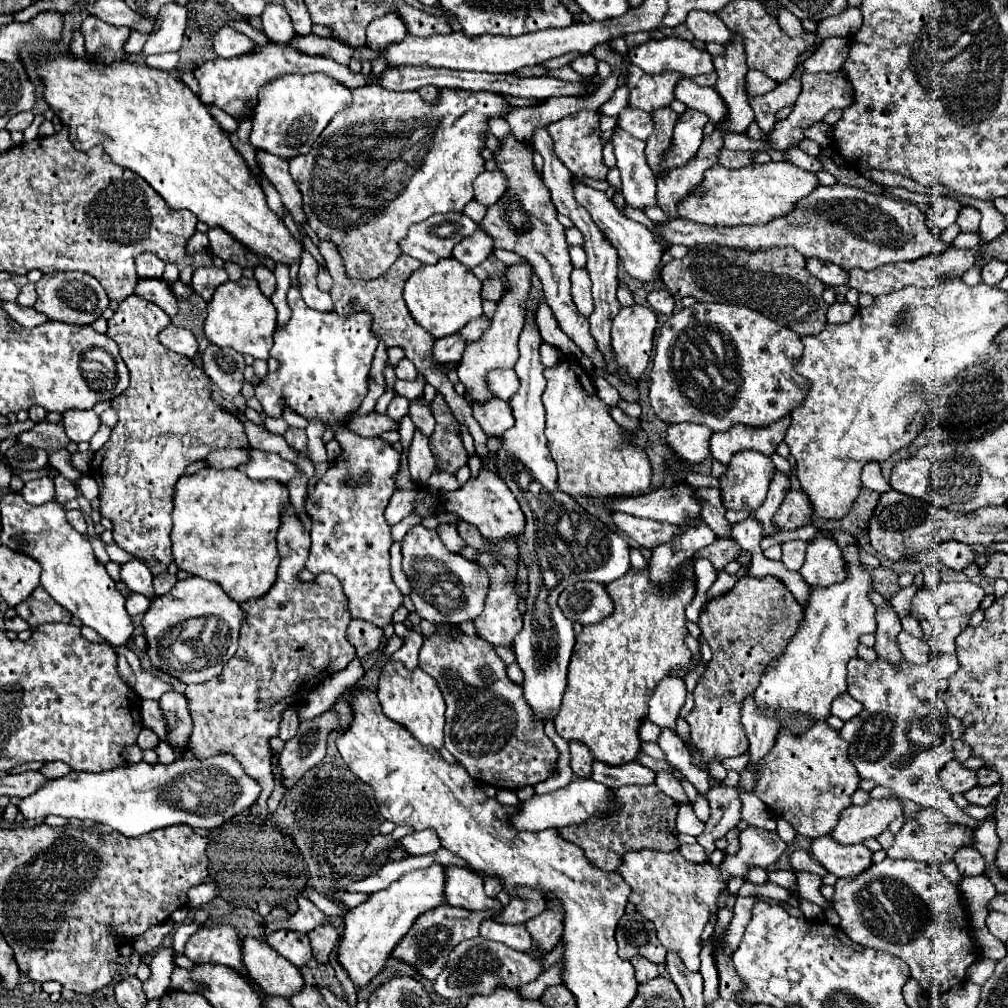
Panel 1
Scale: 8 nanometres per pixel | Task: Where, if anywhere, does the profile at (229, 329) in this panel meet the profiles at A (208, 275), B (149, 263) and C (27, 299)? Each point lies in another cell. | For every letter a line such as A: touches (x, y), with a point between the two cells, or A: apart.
A: touches (215, 290)
B: apart
C: apart

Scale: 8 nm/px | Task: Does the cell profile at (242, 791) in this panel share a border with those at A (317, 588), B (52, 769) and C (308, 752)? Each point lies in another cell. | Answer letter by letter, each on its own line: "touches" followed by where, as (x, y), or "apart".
A: touches (240, 767)
B: touches (61, 776)
C: apart

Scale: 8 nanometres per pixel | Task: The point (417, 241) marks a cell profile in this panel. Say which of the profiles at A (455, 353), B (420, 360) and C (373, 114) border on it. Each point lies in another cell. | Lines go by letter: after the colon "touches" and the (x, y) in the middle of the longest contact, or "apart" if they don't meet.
A: apart
B: touches (413, 257)
C: touches (420, 222)

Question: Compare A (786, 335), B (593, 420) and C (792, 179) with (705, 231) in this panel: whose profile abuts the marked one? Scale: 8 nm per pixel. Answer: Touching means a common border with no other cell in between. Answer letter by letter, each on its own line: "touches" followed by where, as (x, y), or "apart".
A: apart
B: apart
C: touches (739, 225)

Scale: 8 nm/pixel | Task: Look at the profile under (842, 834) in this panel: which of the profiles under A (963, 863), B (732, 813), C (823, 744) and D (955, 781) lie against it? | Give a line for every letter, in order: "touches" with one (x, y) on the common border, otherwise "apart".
A: apart
B: apart
C: touches (839, 816)
D: apart

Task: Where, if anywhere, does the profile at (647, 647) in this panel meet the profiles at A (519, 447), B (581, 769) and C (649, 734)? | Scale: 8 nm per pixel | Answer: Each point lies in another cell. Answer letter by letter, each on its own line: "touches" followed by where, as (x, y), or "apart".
A: touches (566, 678)
B: touches (585, 746)
C: touches (638, 729)

